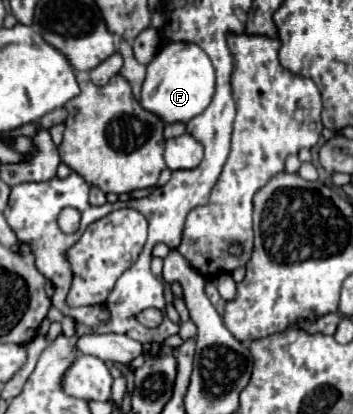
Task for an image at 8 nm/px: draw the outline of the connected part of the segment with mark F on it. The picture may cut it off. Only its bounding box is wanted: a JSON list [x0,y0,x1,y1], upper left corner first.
[140,42,214,124]

